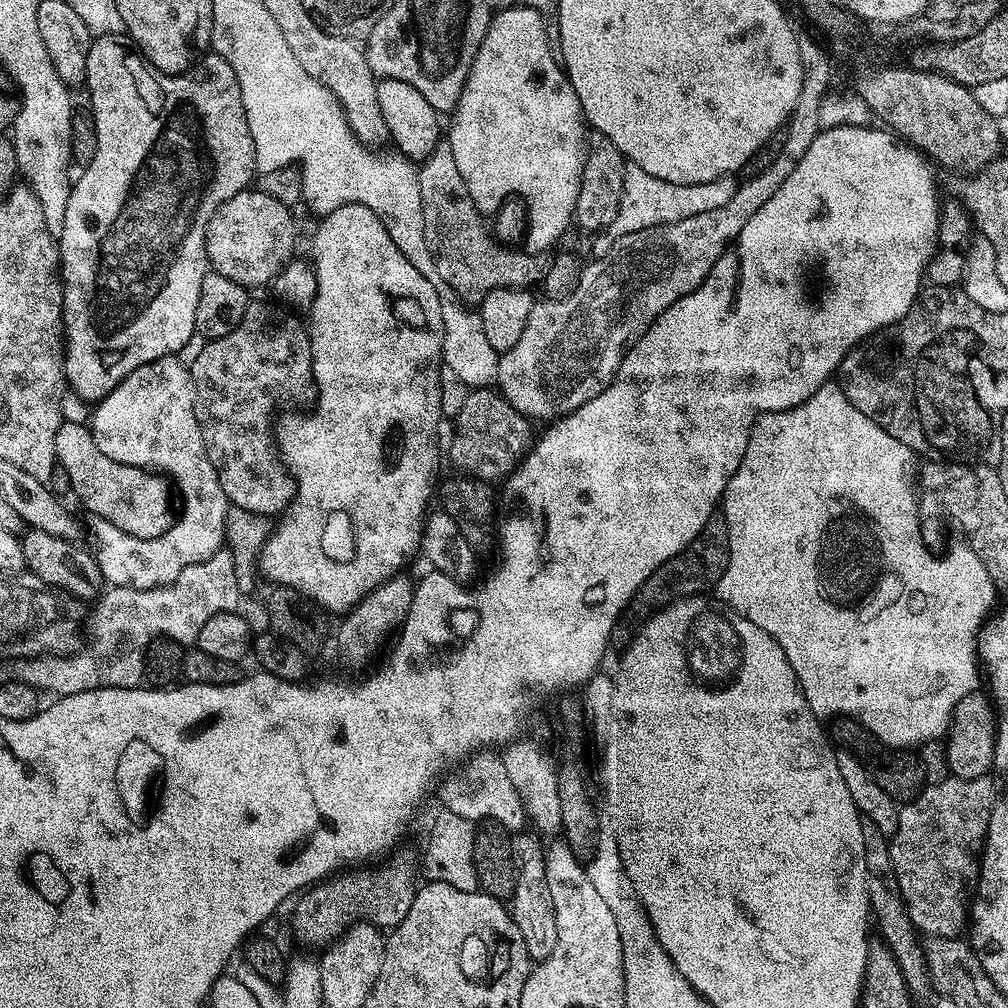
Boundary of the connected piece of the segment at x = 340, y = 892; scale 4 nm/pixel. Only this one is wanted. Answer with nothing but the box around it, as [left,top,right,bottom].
[292,864,418,946]

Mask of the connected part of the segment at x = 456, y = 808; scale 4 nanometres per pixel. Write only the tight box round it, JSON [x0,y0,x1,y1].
[439,750,526,830]

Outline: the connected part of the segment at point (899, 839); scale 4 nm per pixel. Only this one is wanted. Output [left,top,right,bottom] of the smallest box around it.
[888,776,998,937]

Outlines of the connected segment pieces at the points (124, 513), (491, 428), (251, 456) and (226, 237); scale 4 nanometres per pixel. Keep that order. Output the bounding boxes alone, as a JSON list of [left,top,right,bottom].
[[54,423,174,540],[446,388,533,482],[190,299,313,518],[204,190,296,290]]

